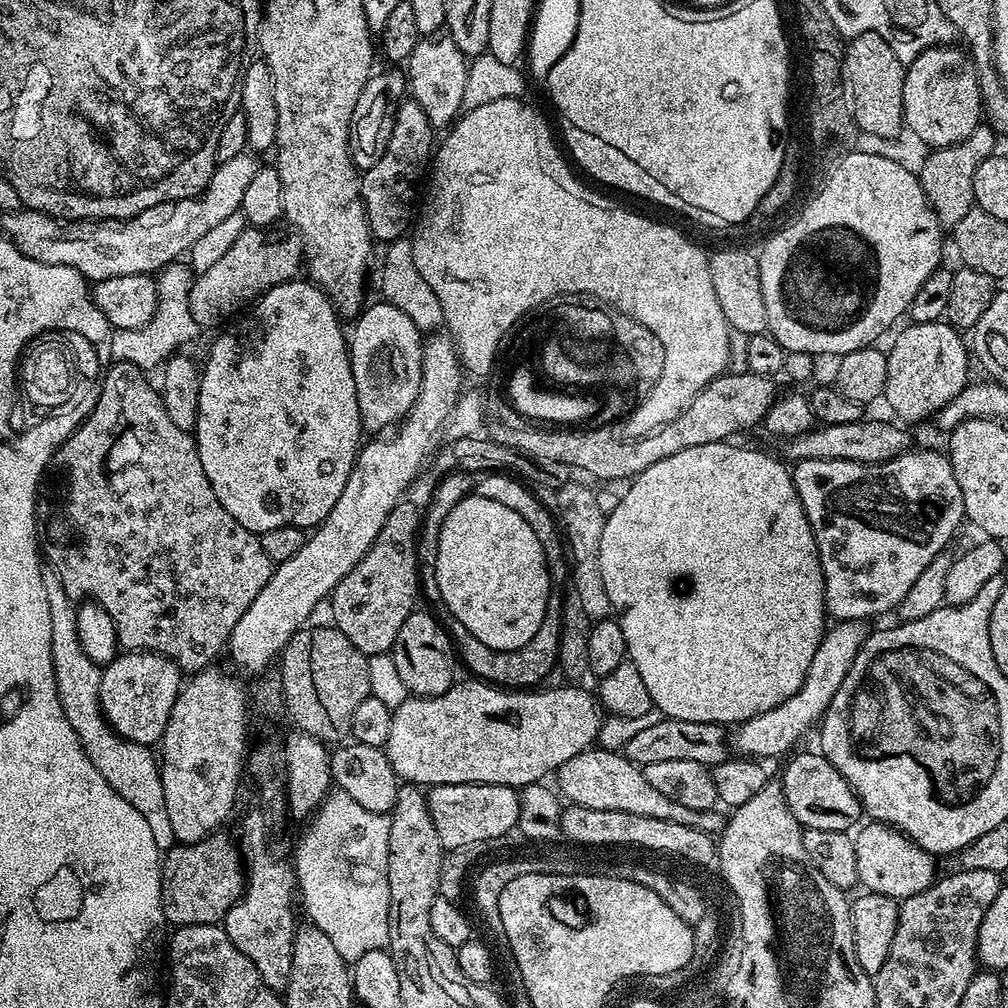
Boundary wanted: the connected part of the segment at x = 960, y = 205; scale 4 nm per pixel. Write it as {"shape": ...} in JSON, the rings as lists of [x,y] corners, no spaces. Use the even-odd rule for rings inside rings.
{"shape":[[[981,122],[974,134],[970,134],[970,138],[954,146],[931,149],[927,153],[929,156],[921,162],[920,168],[918,167],[920,185],[928,204],[936,212],[936,217],[945,229],[955,229],[956,224],[962,222],[966,214],[970,214],[974,206],[974,170],[978,170],[978,166],[997,151],[996,140],[997,132],[989,128],[987,123]]]}

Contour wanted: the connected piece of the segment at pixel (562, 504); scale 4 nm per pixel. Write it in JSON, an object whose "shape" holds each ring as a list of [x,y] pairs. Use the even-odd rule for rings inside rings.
{"shape":[[[565,482],[555,489],[556,508],[559,527],[566,537],[566,548],[570,553],[570,588],[573,588],[574,599],[582,602],[588,619],[595,622],[609,619],[614,609],[606,594],[606,582],[602,582],[600,569],[600,543],[604,529],[605,509],[600,509],[600,500],[584,484]]]}

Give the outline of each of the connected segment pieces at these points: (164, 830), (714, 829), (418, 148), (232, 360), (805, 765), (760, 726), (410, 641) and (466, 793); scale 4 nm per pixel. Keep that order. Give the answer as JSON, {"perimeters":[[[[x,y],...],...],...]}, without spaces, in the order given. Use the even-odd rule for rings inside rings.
{"perimeters":[[[[42,567],[42,586],[46,586],[46,602],[50,602],[54,678],[58,686],[62,710],[66,714],[70,726],[74,726],[74,730],[78,734],[94,770],[98,770],[98,774],[102,774],[102,778],[106,778],[106,782],[110,782],[110,786],[114,786],[114,790],[118,794],[122,794],[122,798],[126,798],[126,802],[130,802],[130,806],[134,806],[134,810],[138,810],[138,814],[142,814],[142,818],[146,818],[154,837],[154,846],[158,846],[161,850],[167,850],[177,843],[177,838],[174,830],[170,827],[170,817],[166,811],[166,794],[162,794],[162,778],[160,777],[157,753],[149,745],[135,744],[129,740],[123,740],[108,724],[104,711],[100,708],[100,674],[102,668],[101,665],[90,662],[90,658],[86,658],[86,654],[82,650],[82,642],[78,642],[74,602],[69,599],[66,590],[62,590],[58,574],[51,567]]],[[[599,746],[587,748],[582,754],[574,754],[574,758],[570,758],[570,762],[562,762],[562,766],[557,768],[554,773],[554,780],[560,783],[559,795],[565,801],[568,799],[569,805],[577,804],[590,810],[610,810],[622,814],[638,814],[642,818],[658,818],[666,822],[678,822],[682,826],[690,826],[694,830],[702,830],[709,834],[723,832],[726,823],[725,817],[719,816],[719,811],[695,812],[690,810],[690,806],[682,806],[678,802],[666,798],[666,794],[661,794],[656,787],[650,786],[650,782],[646,782],[641,765],[631,764],[620,752],[611,752]]],[[[411,98],[405,99],[397,107],[394,130],[390,134],[386,150],[360,178],[360,198],[364,202],[373,241],[391,242],[409,231],[414,220],[414,209],[418,204],[416,187],[419,184],[421,187],[434,155],[432,135],[432,123],[426,118],[426,114],[422,114],[422,106],[418,106]]],[[[308,278],[287,280],[265,292],[239,319],[229,323],[219,333],[221,336],[213,342],[212,349],[208,352],[208,361],[202,364],[198,418],[194,429],[198,458],[202,458],[202,470],[206,470],[206,478],[210,478],[210,486],[214,486],[214,494],[218,494],[218,502],[222,502],[228,513],[252,532],[259,534],[266,530],[274,530],[278,526],[291,524],[305,530],[315,529],[316,525],[324,521],[326,514],[334,510],[334,502],[338,502],[346,486],[346,478],[350,478],[350,470],[356,461],[356,454],[362,447],[362,439],[360,440],[362,425],[358,410],[358,390],[354,386],[352,373],[350,344],[346,336],[344,340],[344,328],[340,323],[342,323],[341,317],[333,308],[332,301],[324,293],[324,289],[316,287]]],[[[819,751],[799,752],[787,761],[789,764],[782,775],[786,802],[796,821],[804,828],[814,830],[848,832],[855,829],[861,823],[860,816],[863,817],[864,811],[846,778],[842,778],[842,774],[838,774],[838,770],[834,770],[832,763]]],[[[858,619],[833,623],[825,631],[818,650],[814,650],[814,662],[810,662],[810,670],[806,674],[798,694],[786,698],[786,702],[782,702],[774,710],[766,710],[766,714],[758,714],[739,725],[735,729],[736,736],[734,732],[735,751],[737,748],[740,751],[737,753],[744,758],[784,755],[787,757],[797,747],[795,744],[811,728],[813,731],[817,724],[823,720],[824,711],[830,706],[834,694],[838,694],[838,686],[842,686],[842,678],[846,678],[858,650],[870,634],[868,627],[869,625],[865,621]]],[[[413,610],[406,622],[402,622],[402,630],[398,630],[398,638],[393,642],[390,653],[399,677],[412,696],[440,696],[454,683],[452,675],[456,672],[458,656],[448,630],[431,611],[420,611]]],[[[434,784],[427,789],[430,822],[438,832],[440,847],[447,850],[474,842],[499,841],[519,822],[520,792],[497,784]]]]}

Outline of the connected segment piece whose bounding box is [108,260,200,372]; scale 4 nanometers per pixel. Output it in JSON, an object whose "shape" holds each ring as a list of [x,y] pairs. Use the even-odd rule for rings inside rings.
{"shape":[[[182,260],[172,261],[155,275],[156,289],[158,290],[158,305],[155,306],[154,317],[150,318],[150,322],[146,326],[135,328],[134,330],[115,329],[108,338],[109,357],[114,361],[130,362],[131,365],[136,365],[145,372],[150,372],[152,368],[156,369],[163,365],[164,361],[169,356],[175,355],[181,348],[180,346],[192,341],[200,334],[200,329],[193,322],[190,315],[190,290],[195,280],[195,273],[191,267]]]}

